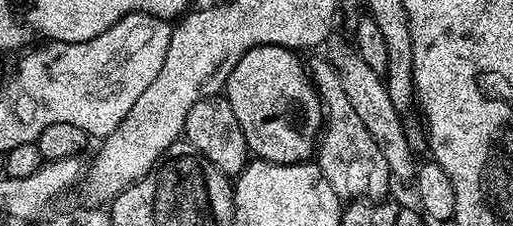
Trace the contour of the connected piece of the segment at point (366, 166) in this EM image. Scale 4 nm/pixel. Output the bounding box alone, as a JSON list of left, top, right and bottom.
[309,58,393,202]

